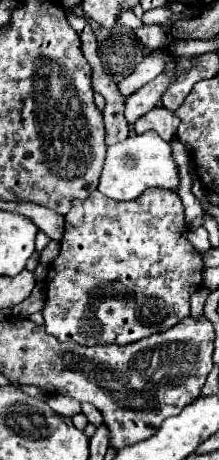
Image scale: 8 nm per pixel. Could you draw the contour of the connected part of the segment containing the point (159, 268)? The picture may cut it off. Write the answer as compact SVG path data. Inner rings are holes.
M151 188L131 202L117 202L99 190L85 200L75 200L65 216L61 252L47 272L47 302L43 308L47 334L59 342L131 344L151 334L169 330L189 316L189 298L201 286L201 254L187 238L181 198L169 190Z

